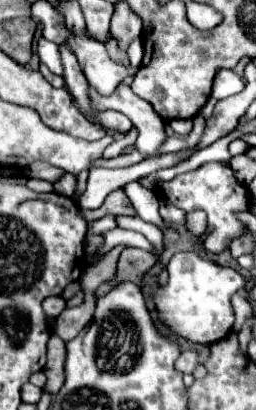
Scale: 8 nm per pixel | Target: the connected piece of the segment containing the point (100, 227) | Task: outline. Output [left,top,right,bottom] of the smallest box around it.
[88,215,117,235]

